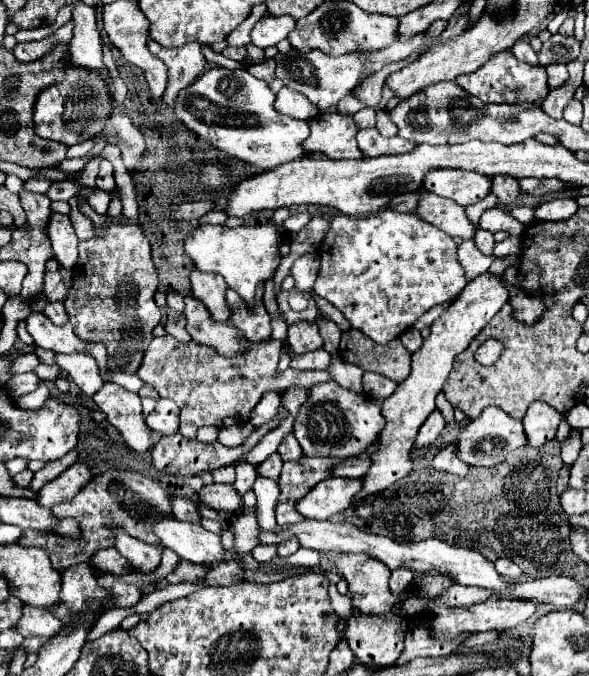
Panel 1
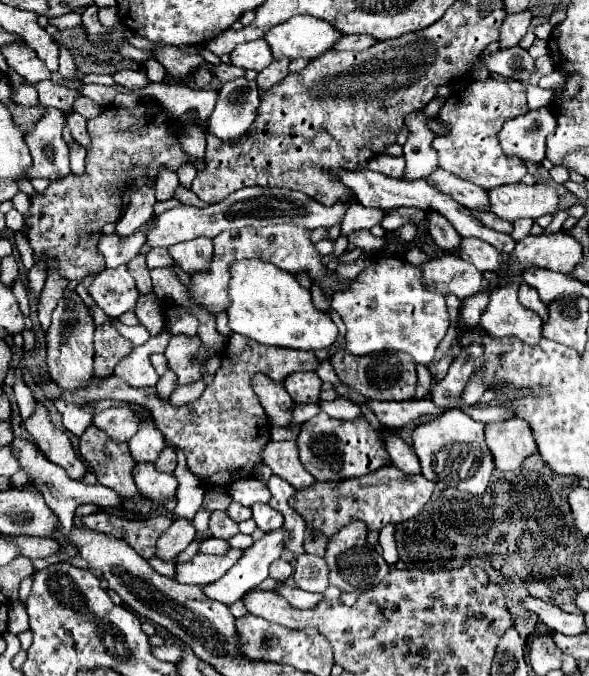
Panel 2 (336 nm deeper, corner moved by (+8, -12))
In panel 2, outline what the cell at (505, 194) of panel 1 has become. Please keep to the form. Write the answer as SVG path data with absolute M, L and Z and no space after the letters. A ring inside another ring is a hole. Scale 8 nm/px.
M490 76L488 80L472 80L454 90L442 104L438 118L450 124L450 134L434 138L434 150L438 152L438 166L458 174L464 180L480 188L494 188L520 182L526 174L526 164L520 158L506 156L498 144L498 130L510 118L526 114L526 84L516 80L504 80Z

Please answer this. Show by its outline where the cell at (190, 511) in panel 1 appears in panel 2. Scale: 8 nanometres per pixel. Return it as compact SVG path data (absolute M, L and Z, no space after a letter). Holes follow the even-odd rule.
M208 538L202 542L200 546L200 552L204 554L224 554L228 550L228 542L226 540L216 540L216 538Z

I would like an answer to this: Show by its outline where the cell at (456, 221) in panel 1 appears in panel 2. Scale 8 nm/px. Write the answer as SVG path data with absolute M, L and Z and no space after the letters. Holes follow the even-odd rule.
M464 238L460 244L460 254L466 262L474 264L480 272L496 272L502 268L502 254L492 248L492 244L480 238Z

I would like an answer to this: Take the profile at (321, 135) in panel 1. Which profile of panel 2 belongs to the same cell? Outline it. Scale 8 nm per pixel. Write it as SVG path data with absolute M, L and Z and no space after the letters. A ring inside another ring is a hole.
M380 154L380 156L374 156L366 162L368 170L376 170L376 172L382 172L386 176L392 176L392 178L400 178L404 174L404 158L394 158L394 156L386 156L386 154Z

